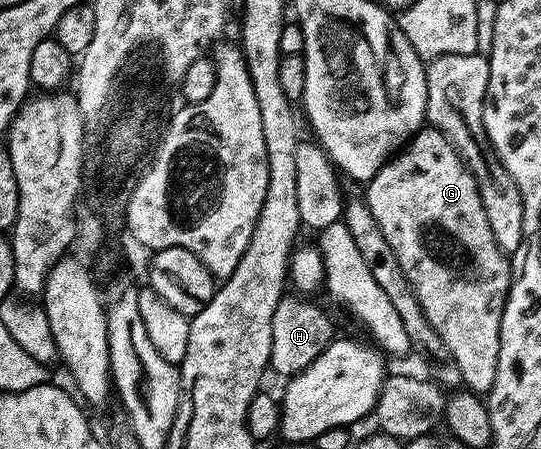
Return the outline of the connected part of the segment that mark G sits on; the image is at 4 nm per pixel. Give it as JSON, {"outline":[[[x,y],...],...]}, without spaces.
{"outline":[[[424,127],[421,128],[419,133],[415,133],[412,136],[411,141],[409,141],[407,145],[403,146],[403,148],[401,148],[399,152],[395,154],[395,156],[387,161],[386,164],[383,165],[376,174],[374,174],[371,181],[367,182],[366,189],[368,189],[368,191],[366,190],[368,208],[370,209],[371,214],[374,215],[374,219],[377,220],[378,227],[381,228],[382,235],[385,236],[386,242],[390,243],[390,247],[394,249],[394,253],[398,257],[398,263],[401,264],[401,269],[405,273],[406,279],[412,285],[413,293],[417,296],[418,303],[421,304],[422,311],[425,312],[426,319],[430,321],[430,325],[434,327],[434,331],[436,331],[438,335],[441,336],[442,343],[444,343],[445,347],[448,349],[448,356],[450,358],[451,364],[455,366],[455,368],[456,365],[458,368],[460,368],[460,377],[465,381],[466,384],[468,384],[465,386],[467,386],[471,392],[477,395],[487,394],[489,387],[491,387],[491,385],[494,383],[494,375],[496,374],[496,368],[498,367],[498,347],[500,346],[500,324],[502,323],[502,311],[504,310],[504,304],[508,298],[508,289],[514,280],[514,265],[513,262],[512,265],[510,262],[508,262],[508,260],[510,260],[509,254],[503,253],[503,251],[501,251],[501,249],[498,247],[498,243],[494,239],[494,231],[490,231],[490,219],[486,219],[486,207],[482,207],[482,195],[478,191],[478,183],[476,182],[475,175],[472,173],[472,170],[468,168],[468,162],[460,156],[459,151],[454,146],[452,146],[451,139],[449,139],[441,129]]]}

